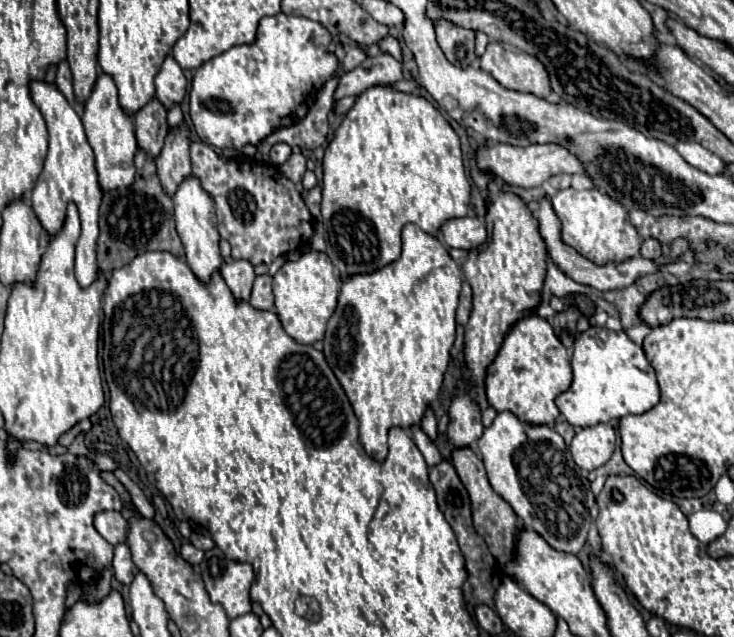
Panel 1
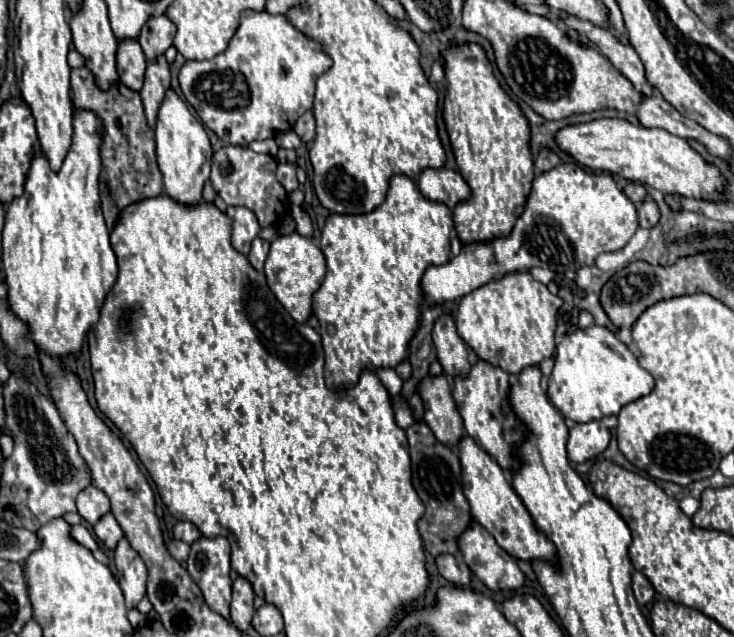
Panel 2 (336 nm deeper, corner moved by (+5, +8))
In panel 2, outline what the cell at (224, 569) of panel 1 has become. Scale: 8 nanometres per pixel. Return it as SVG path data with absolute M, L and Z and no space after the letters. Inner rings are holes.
M199 537L191 545L187 571L203 591L207 605L229 619L231 577L229 577L231 545L225 537Z

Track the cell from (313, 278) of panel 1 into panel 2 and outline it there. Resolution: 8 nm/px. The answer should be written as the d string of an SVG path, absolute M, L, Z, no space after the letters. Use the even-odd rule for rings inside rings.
M299 233L283 235L271 243L271 251L265 261L267 285L275 293L277 301L289 311L297 323L307 323L313 315L313 295L319 291L325 279L325 255L313 243L311 237L301 237Z

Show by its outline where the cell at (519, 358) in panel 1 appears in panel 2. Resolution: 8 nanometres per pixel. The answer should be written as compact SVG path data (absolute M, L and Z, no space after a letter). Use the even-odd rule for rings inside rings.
M513 273L493 279L459 303L457 333L471 347L479 359L501 367L511 375L519 375L527 367L539 367L545 359L555 355L555 327L561 299L535 281L529 273Z

